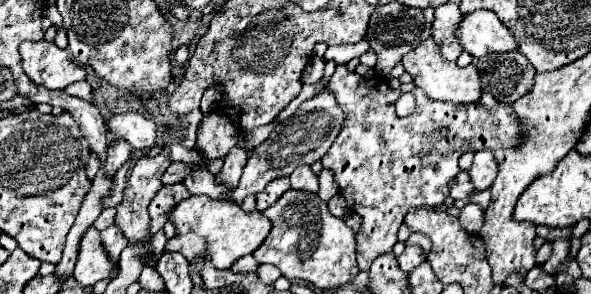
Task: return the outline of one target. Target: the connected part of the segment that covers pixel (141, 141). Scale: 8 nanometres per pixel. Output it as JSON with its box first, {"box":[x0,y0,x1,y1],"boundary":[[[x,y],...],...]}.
{"box":[106,113,156,149],"boundary":[[[114,113],[106,125],[110,135],[128,141],[134,149],[146,149],[154,145],[156,123],[140,113]]]}

